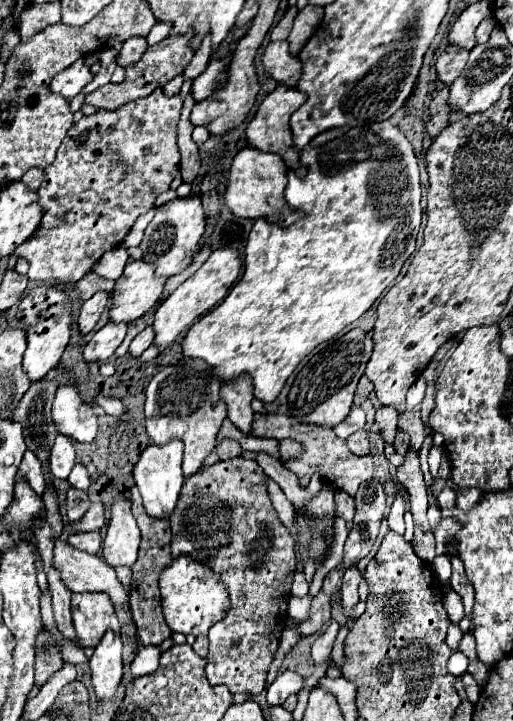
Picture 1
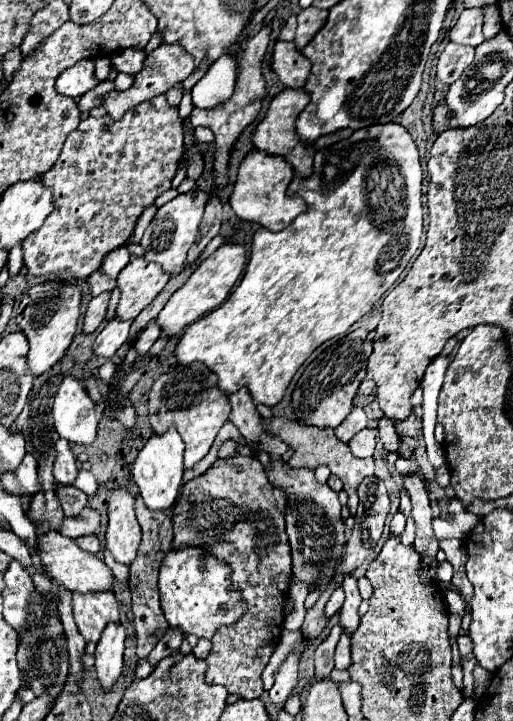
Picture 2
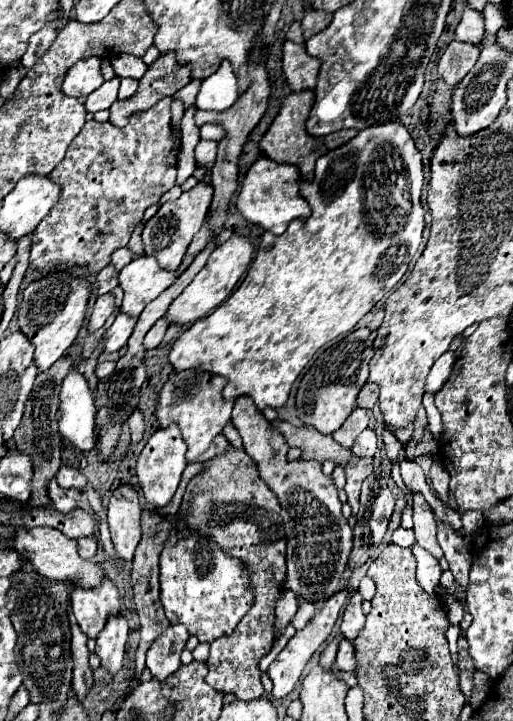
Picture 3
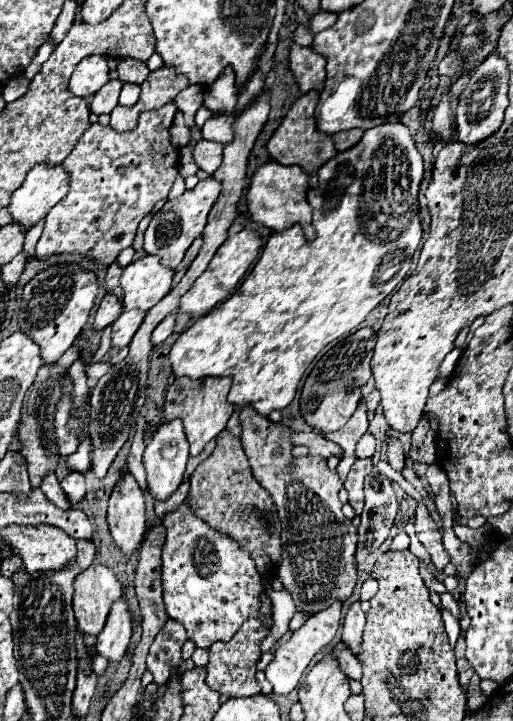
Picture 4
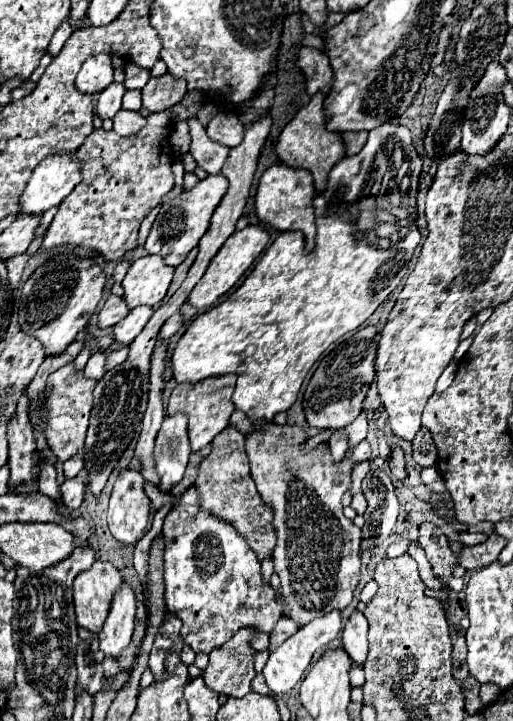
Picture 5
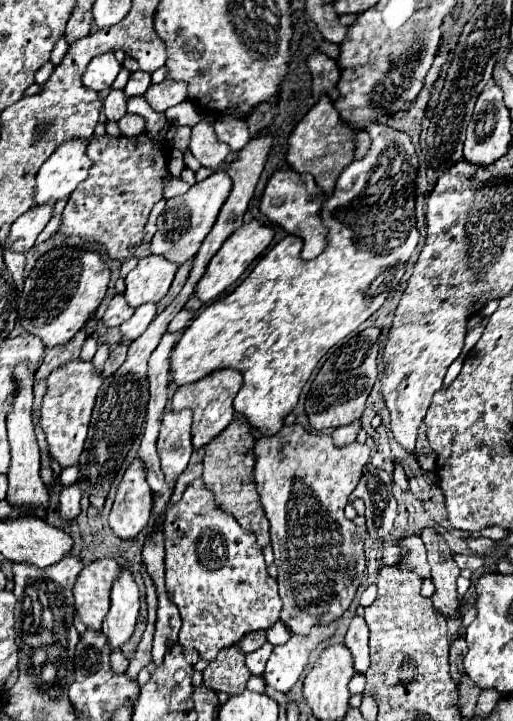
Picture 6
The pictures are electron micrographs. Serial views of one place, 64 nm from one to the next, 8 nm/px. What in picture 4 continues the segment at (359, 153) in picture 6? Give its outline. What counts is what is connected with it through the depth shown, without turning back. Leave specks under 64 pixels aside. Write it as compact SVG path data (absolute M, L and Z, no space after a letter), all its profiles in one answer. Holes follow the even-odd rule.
M348 130L348 132L338 132L332 134L332 142L336 146L336 150L348 150L356 144L356 140L362 138L362 130Z

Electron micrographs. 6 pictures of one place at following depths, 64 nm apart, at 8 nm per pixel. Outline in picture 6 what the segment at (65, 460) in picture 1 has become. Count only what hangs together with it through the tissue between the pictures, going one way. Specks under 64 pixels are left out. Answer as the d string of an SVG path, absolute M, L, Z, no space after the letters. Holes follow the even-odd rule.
M78 482L62 488L62 494L60 494L60 516L62 516L62 520L72 520L80 514L80 498L82 498L82 492L80 492Z

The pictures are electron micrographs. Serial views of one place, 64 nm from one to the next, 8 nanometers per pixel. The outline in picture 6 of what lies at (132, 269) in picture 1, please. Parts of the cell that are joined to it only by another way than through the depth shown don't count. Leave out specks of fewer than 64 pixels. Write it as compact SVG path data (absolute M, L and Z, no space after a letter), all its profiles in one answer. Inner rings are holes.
M144 256L138 260L138 266L126 276L126 300L128 306L138 308L146 302L158 304L174 280L178 266L168 262L164 256Z

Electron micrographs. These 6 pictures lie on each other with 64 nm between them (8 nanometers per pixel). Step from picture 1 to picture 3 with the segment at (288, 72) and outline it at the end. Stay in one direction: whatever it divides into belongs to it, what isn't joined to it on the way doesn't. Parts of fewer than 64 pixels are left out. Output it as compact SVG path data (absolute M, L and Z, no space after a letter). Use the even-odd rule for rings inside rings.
M288 40L282 44L282 72L294 92L296 88L314 88L318 68L320 60L308 56L304 44L294 44Z

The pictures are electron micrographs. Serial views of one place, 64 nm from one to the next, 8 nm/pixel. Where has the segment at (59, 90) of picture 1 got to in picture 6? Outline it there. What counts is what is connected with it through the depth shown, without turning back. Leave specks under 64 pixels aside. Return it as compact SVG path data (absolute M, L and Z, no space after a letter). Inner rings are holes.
M106 52L100 54L96 58L90 60L84 76L82 76L82 84L94 92L104 92L112 86L118 70L120 70L120 62L116 60L114 52Z

